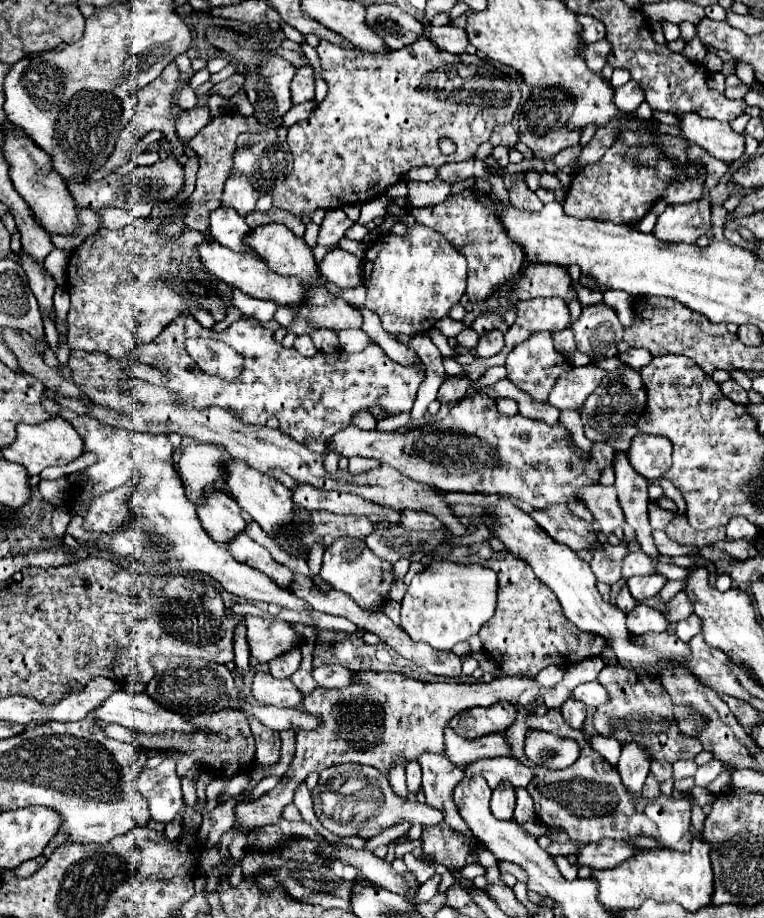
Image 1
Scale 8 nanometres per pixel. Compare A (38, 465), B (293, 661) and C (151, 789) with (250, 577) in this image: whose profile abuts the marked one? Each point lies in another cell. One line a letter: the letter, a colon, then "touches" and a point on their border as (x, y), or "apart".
A: touches (74, 429)
B: apart
C: apart

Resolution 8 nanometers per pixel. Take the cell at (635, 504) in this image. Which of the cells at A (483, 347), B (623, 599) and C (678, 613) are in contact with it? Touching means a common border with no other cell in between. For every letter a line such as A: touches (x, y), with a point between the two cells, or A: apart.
A: apart
B: apart
C: apart

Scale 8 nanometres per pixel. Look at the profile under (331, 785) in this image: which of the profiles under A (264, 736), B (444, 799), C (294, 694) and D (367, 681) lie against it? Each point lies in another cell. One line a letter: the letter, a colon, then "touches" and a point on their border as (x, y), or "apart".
A: apart
B: touches (437, 809)
C: apart
D: touches (356, 764)

